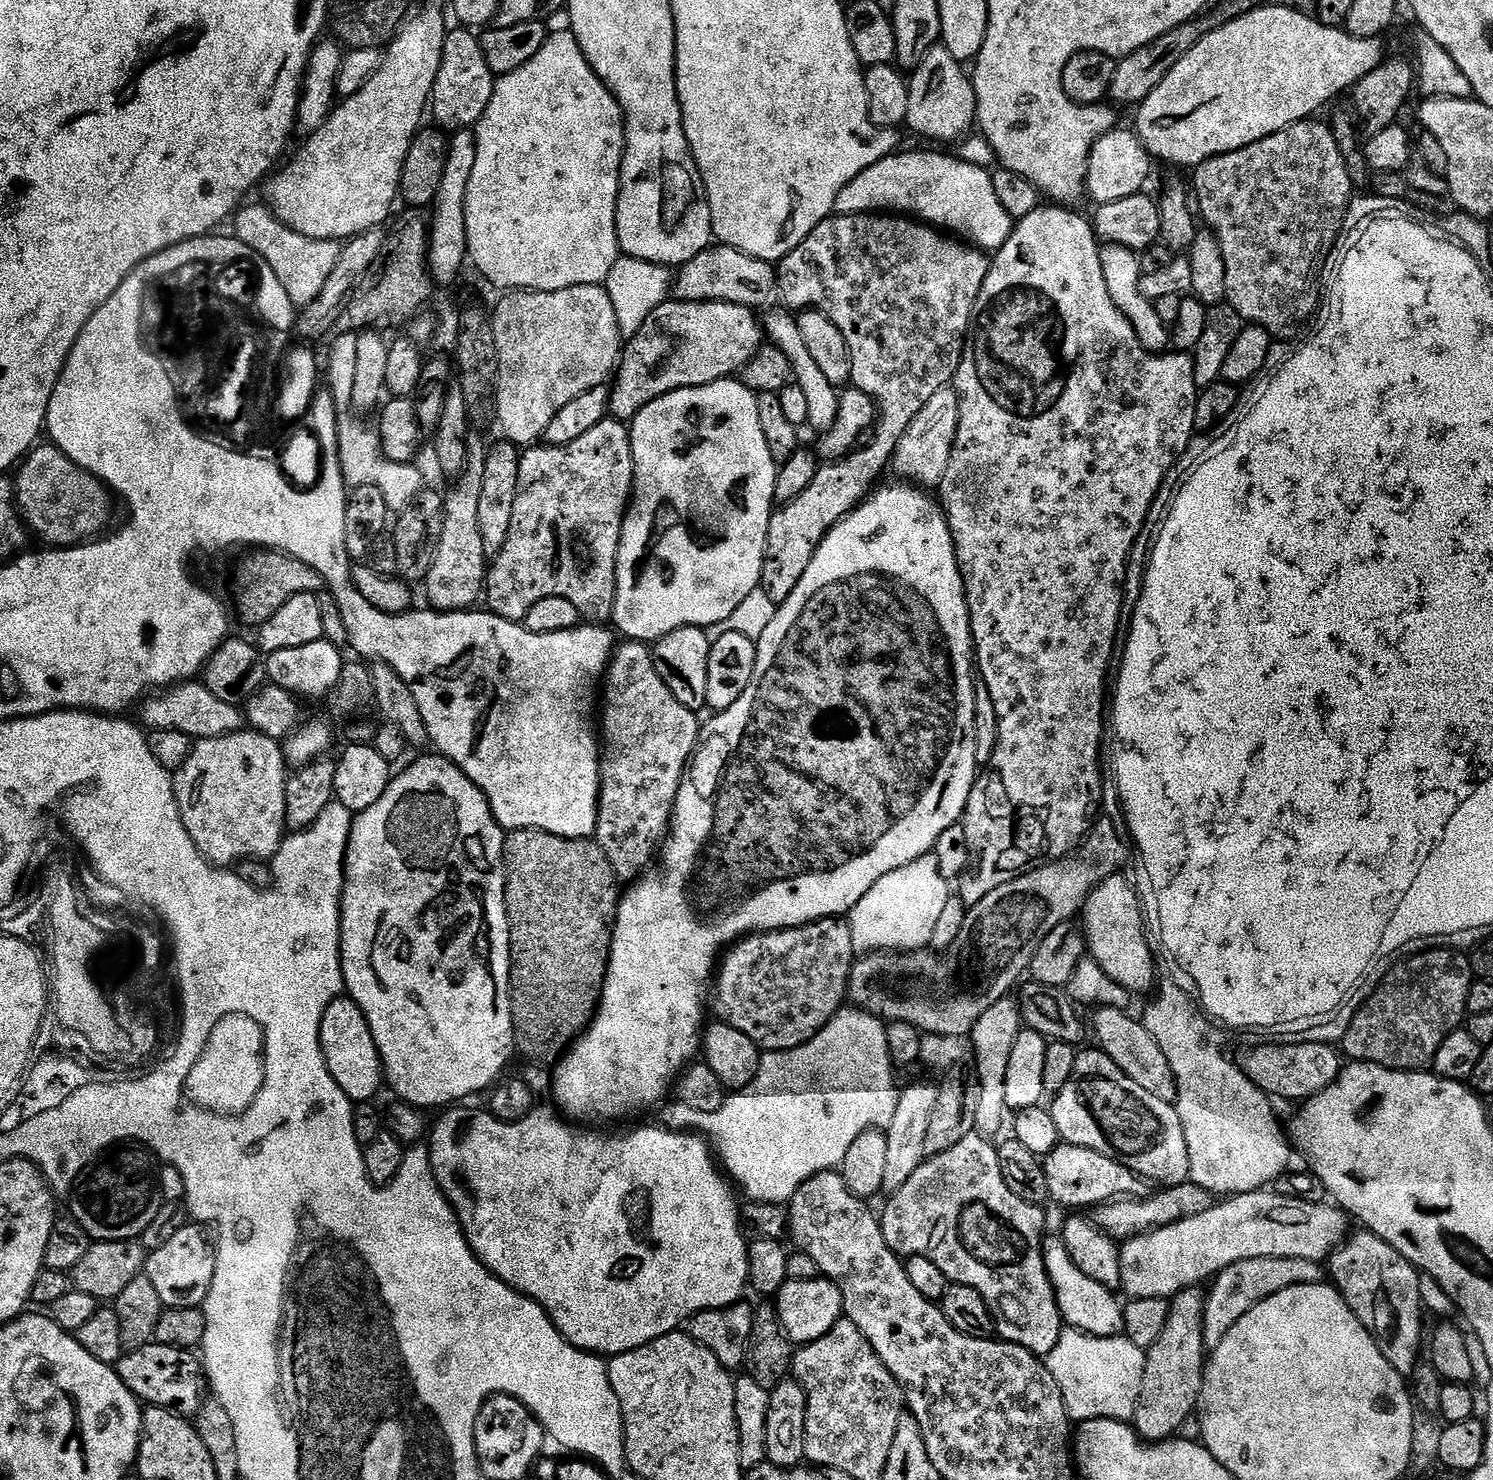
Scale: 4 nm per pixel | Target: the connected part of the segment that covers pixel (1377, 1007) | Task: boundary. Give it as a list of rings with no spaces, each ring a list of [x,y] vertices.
[[[1429,948],[1428,951],[1401,960],[1389,970],[1380,987],[1354,1014],[1342,1039],[1343,1055],[1352,1062],[1377,1064],[1395,1072],[1423,1072],[1431,1069],[1436,1062],[1438,1046],[1442,1046],[1450,1033],[1465,1023],[1468,1016],[1466,998],[1470,994],[1473,979],[1472,961],[1460,950]]]

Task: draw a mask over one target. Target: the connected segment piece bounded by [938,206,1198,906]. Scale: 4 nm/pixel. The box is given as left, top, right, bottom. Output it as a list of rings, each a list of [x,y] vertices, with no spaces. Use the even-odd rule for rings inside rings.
[[[1042,206],[1034,210],[1034,214],[1026,214],[1026,218],[1015,221],[1010,238],[1004,245],[996,249],[991,257],[992,265],[986,274],[986,282],[982,282],[982,294],[978,294],[978,302],[972,311],[972,325],[968,328],[968,334],[964,341],[964,357],[960,359],[960,365],[956,371],[954,387],[960,399],[960,422],[958,424],[958,434],[954,442],[954,451],[950,454],[950,466],[946,466],[946,474],[942,478],[938,489],[938,500],[944,509],[944,517],[948,520],[948,529],[952,535],[952,541],[956,547],[956,561],[960,567],[960,573],[964,579],[964,593],[968,603],[968,613],[970,614],[970,626],[972,627],[972,642],[974,645],[974,664],[978,669],[979,679],[990,690],[990,702],[994,702],[996,711],[996,721],[998,722],[998,734],[996,735],[996,745],[992,755],[992,763],[987,770],[981,771],[976,777],[976,784],[972,787],[972,793],[968,799],[968,805],[962,817],[962,823],[966,830],[966,842],[968,843],[968,868],[958,881],[958,895],[960,901],[966,906],[971,906],[982,902],[990,890],[998,890],[1006,882],[1010,882],[1014,877],[1029,871],[1030,865],[1036,866],[1041,862],[1051,862],[1061,860],[1064,856],[1071,856],[1081,844],[1084,843],[1087,835],[1092,830],[1092,825],[1096,823],[1101,815],[1100,803],[1104,800],[1104,780],[1100,777],[1100,739],[1106,732],[1106,700],[1104,704],[1104,683],[1108,680],[1108,663],[1112,660],[1112,651],[1117,651],[1116,635],[1121,635],[1122,625],[1120,615],[1125,611],[1122,606],[1124,597],[1124,579],[1128,573],[1128,557],[1132,554],[1135,544],[1141,543],[1140,535],[1144,532],[1144,523],[1148,520],[1148,515],[1152,512],[1152,503],[1156,500],[1156,495],[1160,492],[1160,487],[1164,484],[1164,479],[1168,476],[1168,471],[1177,467],[1178,461],[1188,449],[1189,444],[1194,439],[1197,431],[1196,423],[1196,397],[1198,389],[1194,378],[1195,359],[1189,353],[1176,352],[1169,354],[1153,354],[1145,350],[1142,342],[1138,342],[1138,334],[1134,334],[1134,326],[1122,314],[1122,310],[1116,308],[1115,302],[1110,298],[1110,290],[1106,290],[1106,278],[1102,270],[1102,258],[1100,250],[1102,244],[1096,234],[1093,221],[1084,216],[1079,216],[1076,210],[1068,206]]]

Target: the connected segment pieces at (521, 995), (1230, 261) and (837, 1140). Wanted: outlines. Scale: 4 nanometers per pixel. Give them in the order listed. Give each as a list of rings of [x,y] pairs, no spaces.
[[[518,830],[508,832],[504,841],[504,901],[510,926],[510,950],[512,951],[512,1038],[514,1048],[532,1064],[555,1065],[560,1057],[572,1047],[574,1041],[588,1031],[588,1026],[600,1007],[600,995],[604,992],[604,983],[608,973],[608,959],[612,949],[612,927],[616,924],[616,910],[620,906],[621,885],[610,866],[609,859],[600,849],[595,839],[571,840],[558,834],[542,830]]]
[[[1309,118],[1300,120],[1297,124],[1290,125],[1278,134],[1270,134],[1242,150],[1227,152],[1221,156],[1210,158],[1206,162],[1195,165],[1196,188],[1194,184],[1194,204],[1198,209],[1198,216],[1204,220],[1207,227],[1216,235],[1222,246],[1222,258],[1226,258],[1226,290],[1228,291],[1227,303],[1238,312],[1244,322],[1256,324],[1266,330],[1277,341],[1288,340],[1300,327],[1307,325],[1316,316],[1322,301],[1322,281],[1320,271],[1324,263],[1337,251],[1338,241],[1344,228],[1345,216],[1348,205],[1354,199],[1354,186],[1350,182],[1350,174],[1346,170],[1346,161],[1342,150],[1338,150],[1338,142],[1334,142],[1334,134],[1327,123],[1319,124],[1319,119]]]
[[[845,1006],[808,1044],[789,1052],[764,1052],[754,1082],[733,1091],[722,1110],[714,1114],[694,1112],[690,1119],[696,1127],[693,1129],[706,1137],[731,1183],[744,1191],[749,1201],[787,1205],[807,1180],[839,1169],[854,1138],[869,1130],[887,1129],[900,1101],[895,1075],[890,1050],[886,1050],[885,1021],[855,1006]]]

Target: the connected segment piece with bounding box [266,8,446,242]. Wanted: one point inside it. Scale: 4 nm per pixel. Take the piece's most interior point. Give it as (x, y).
(344, 183)

